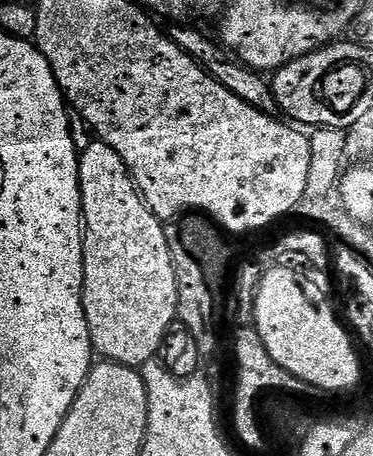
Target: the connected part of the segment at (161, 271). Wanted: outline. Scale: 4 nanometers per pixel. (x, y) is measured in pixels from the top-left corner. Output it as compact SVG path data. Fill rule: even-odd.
M94 142L79 154L79 178L81 190L81 202L83 203L83 248L84 248L84 286L83 286L83 309L85 318L89 326L91 335L91 346L96 357L113 364L123 364L127 368L136 370L142 369L145 362L156 359L157 353L163 347L163 341L167 339L168 332L172 331L176 323L178 314L178 282L174 268L174 258L171 257L169 242L166 241L164 225L156 218L143 197L139 194L139 189L135 187L135 181L131 179L129 170L125 162L107 144Z

